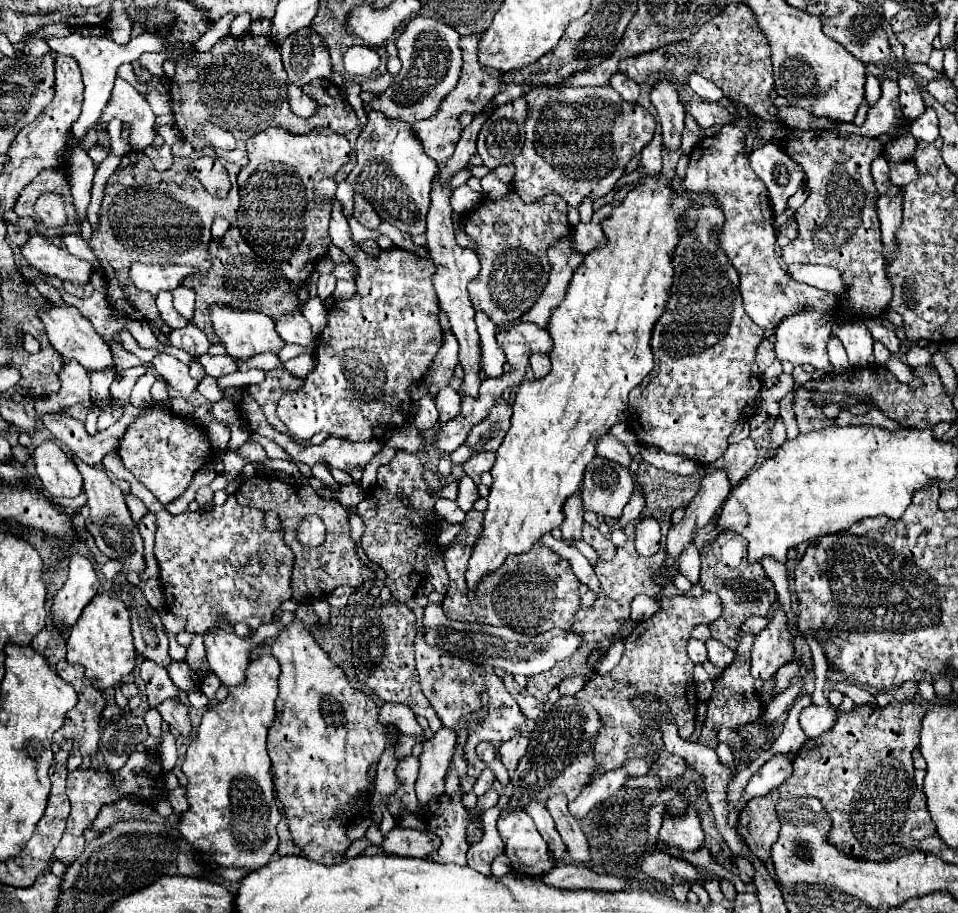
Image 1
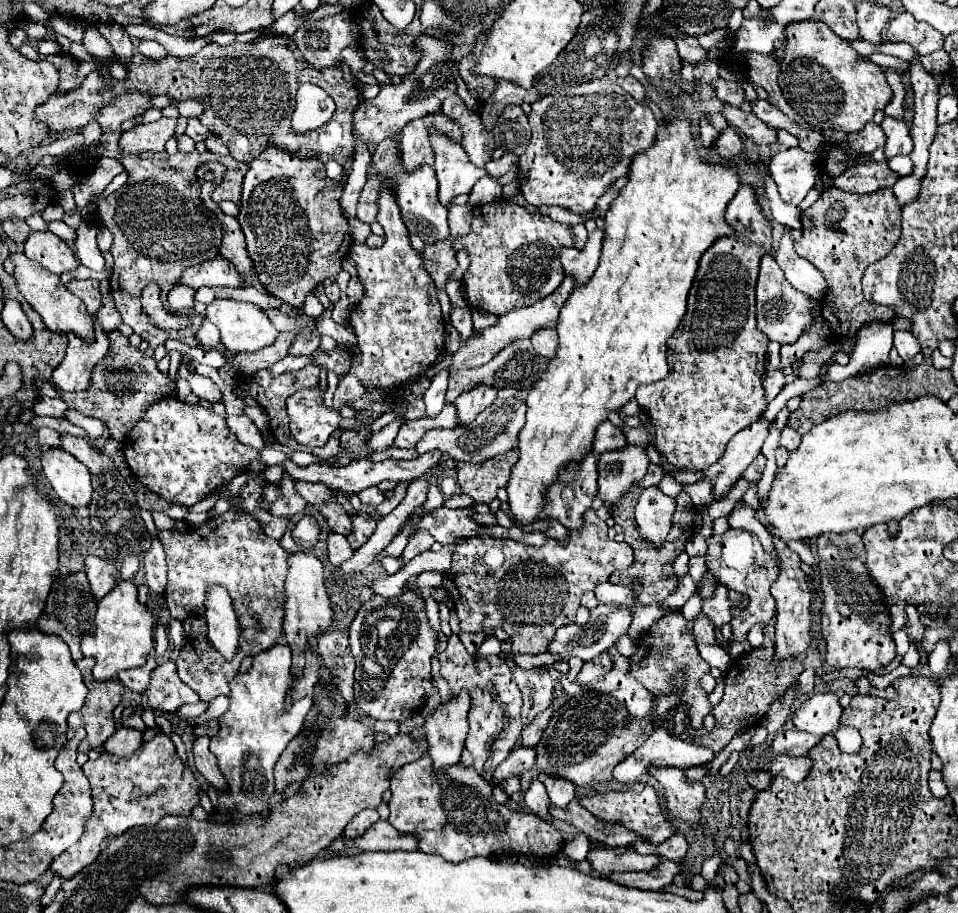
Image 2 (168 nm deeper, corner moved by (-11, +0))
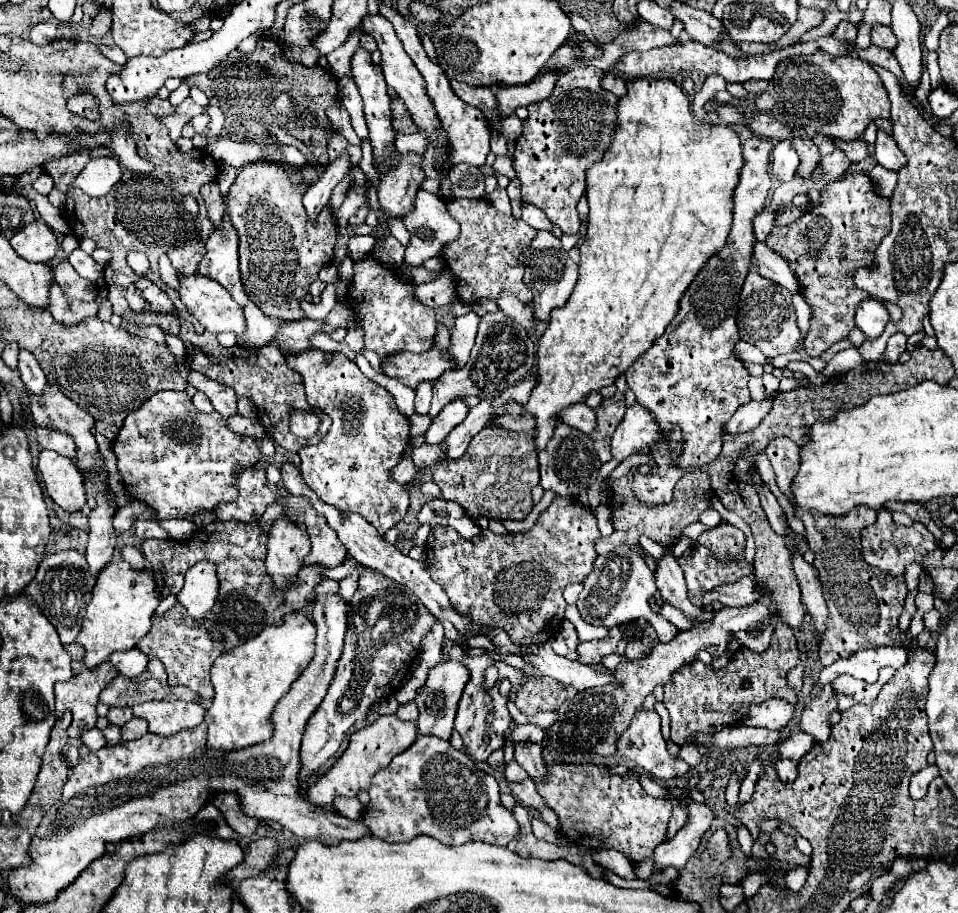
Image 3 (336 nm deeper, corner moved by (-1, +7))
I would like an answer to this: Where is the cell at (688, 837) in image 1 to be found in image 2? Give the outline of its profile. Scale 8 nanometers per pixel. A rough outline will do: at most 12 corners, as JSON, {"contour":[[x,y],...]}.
{"contour":[[683,769],[649,771],[665,789],[673,819],[697,825],[705,801],[701,781]]}

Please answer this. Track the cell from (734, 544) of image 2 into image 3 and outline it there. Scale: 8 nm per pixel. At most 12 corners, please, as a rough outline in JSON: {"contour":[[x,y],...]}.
{"contour":[[731,524],[703,532],[705,544],[725,562],[745,552],[747,538]]}

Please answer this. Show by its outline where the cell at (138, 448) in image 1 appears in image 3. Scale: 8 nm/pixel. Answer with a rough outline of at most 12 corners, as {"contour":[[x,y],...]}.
{"contour":[[187,392],[131,412],[113,450],[157,518],[237,498],[255,438]]}

